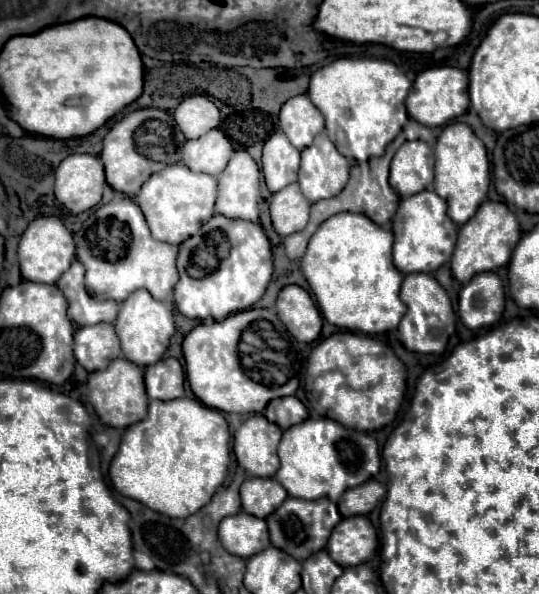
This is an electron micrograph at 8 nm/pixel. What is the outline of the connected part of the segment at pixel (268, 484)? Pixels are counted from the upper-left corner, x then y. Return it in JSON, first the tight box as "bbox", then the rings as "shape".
{"bbox":[241,477,287,519],"shape":[[[251,477],[241,485],[243,511],[261,519],[271,515],[271,511],[275,511],[275,507],[279,507],[285,497],[287,491],[275,479]]]}

